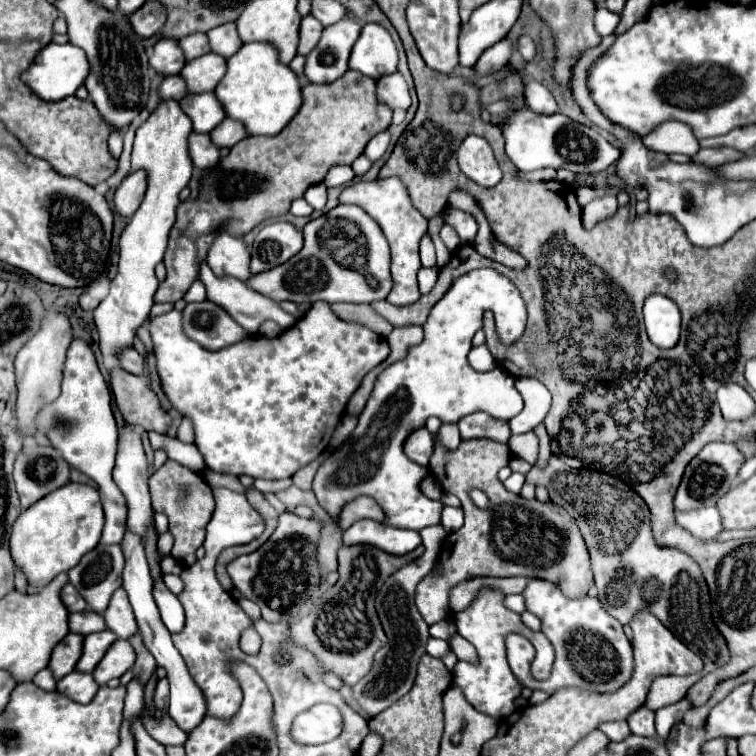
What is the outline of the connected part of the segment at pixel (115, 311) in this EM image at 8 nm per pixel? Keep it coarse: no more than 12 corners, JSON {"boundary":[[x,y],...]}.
{"boundary":[[161,102],[135,132],[147,192],[121,234],[119,268],[93,310],[103,356],[147,320],[193,170],[191,120]]}

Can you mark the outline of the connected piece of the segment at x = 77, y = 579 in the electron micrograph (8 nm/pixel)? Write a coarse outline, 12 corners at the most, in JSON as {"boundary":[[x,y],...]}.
{"boundary":[[97,546],[69,582],[103,614],[121,586],[121,546]]}

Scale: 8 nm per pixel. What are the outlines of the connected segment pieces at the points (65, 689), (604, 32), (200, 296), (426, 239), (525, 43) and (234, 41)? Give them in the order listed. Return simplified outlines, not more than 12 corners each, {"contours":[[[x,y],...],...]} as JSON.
{"contours":[[[71,672],[57,682],[57,692],[89,704],[99,686],[93,676]],[[605,6],[595,12],[595,30],[601,36],[615,32],[619,14]],[[199,280],[191,284],[185,302],[203,302],[205,286]],[[429,232],[421,240],[421,264],[437,268]],[[519,36],[515,46],[525,60],[535,56],[535,44],[529,36]],[[235,22],[207,32],[211,52],[233,56],[241,48]]]}

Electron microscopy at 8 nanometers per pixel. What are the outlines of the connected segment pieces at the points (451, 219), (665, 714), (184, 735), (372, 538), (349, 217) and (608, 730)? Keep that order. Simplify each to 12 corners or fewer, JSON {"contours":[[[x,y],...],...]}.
{"contours":[[[447,208],[445,222],[455,228],[461,244],[471,244],[477,220],[463,210]],[[689,700],[655,712],[655,730],[663,742],[673,722],[691,708]],[[149,708],[141,712],[145,730],[163,746],[185,744],[181,732],[169,716],[157,722]],[[359,520],[343,544],[373,544],[405,556],[421,544],[419,532]],[[359,206],[247,286],[281,302],[385,300],[389,244]],[[607,722],[599,730],[607,734],[613,742],[625,740],[631,736],[629,724]]]}

